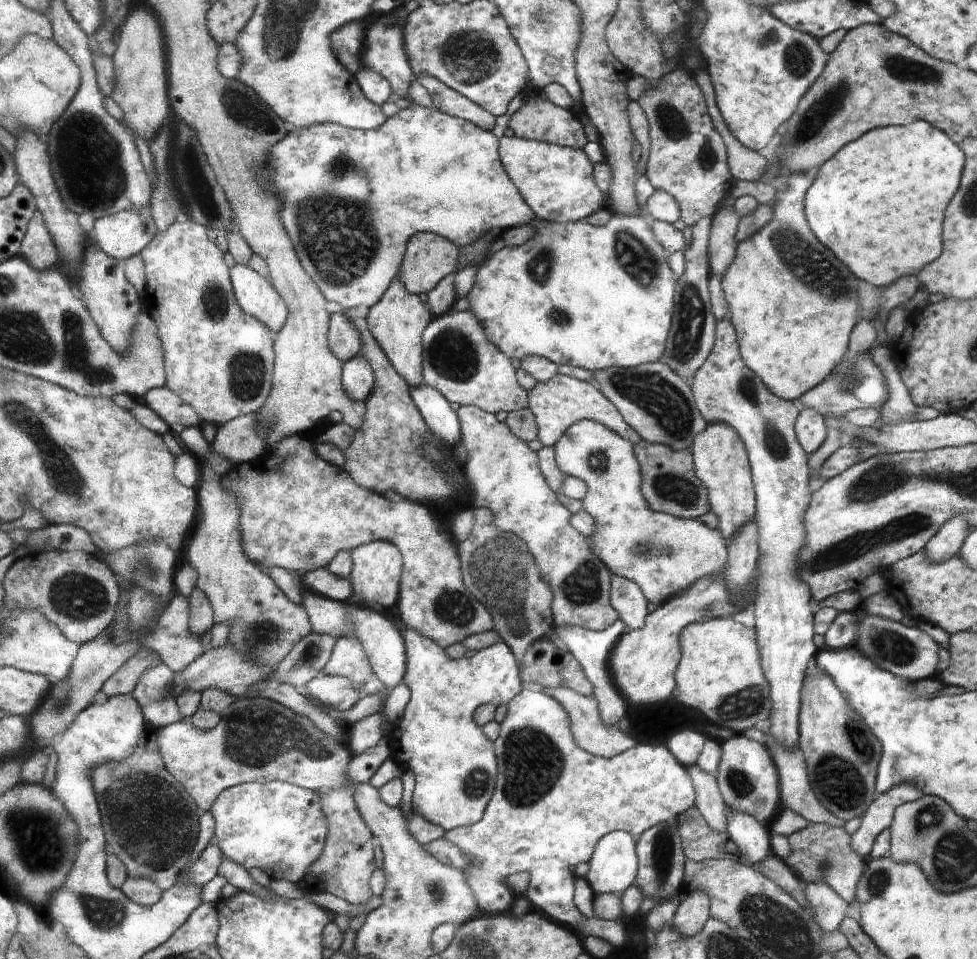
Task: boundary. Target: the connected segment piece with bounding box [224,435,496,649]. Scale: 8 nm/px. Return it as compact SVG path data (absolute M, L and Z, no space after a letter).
M298 435L283 438L275 449L268 448L268 450L254 458L254 460L236 465L228 472L230 472L230 474L224 476L224 484L239 500L239 507L241 508L240 516L242 516L241 533L244 540L245 553L250 557L250 560L257 563L262 562L262 564L266 564L268 567L282 566L282 568L288 570L298 570L298 572L302 574L302 572L306 573L306 570L328 567L330 562L338 555L338 552L352 551L353 548L374 539L389 540L397 545L401 551L401 556L405 557L405 572L402 575L403 601L398 603L397 609L400 611L400 616L408 629L421 632L424 636L430 637L436 644L441 645L441 647L445 649L452 646L454 643L462 642L467 636L478 633L488 633L496 627L496 621L493 619L493 615L489 612L489 609L470 594L468 586L464 583L464 573L460 572L461 560L458 560L458 548L456 548L456 544L452 542L452 538L448 536L448 532L444 532L442 524L434 518L434 514L430 514L430 510L428 510L429 505L422 503L414 504L414 502L410 502L408 499L400 500L399 503L390 502L384 495L378 495L370 492L368 489L362 488L362 485L354 481L353 477L349 475L349 472L346 472L344 467L337 467L318 457L314 448L310 446L310 442Z

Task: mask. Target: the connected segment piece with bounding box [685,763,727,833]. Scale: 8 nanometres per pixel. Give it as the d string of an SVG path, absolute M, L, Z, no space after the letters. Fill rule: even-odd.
M696 763L685 766L685 768L696 792L694 806L715 833L726 831L726 806L719 791L717 778L705 770L700 770Z

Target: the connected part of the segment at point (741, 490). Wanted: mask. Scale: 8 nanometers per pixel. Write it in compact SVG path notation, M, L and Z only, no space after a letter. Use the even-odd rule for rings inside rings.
M710 423L695 436L690 451L693 453L693 465L697 477L702 484L705 484L710 508L720 521L718 529L726 539L730 539L734 534L738 534L742 527L752 522L756 512L756 495L747 448L733 425Z

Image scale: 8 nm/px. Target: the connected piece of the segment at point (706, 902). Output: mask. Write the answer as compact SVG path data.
M696 891L682 897L671 922L672 926L683 936L691 937L702 931L702 926L710 917L710 897L706 892Z

